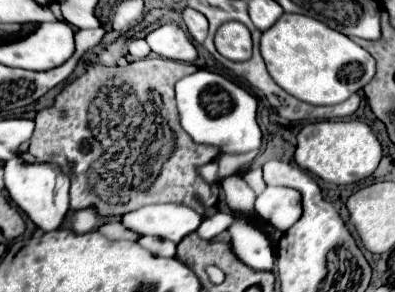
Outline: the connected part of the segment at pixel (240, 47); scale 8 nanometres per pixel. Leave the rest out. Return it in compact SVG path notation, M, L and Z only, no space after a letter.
M229 21L215 33L215 49L231 61L247 61L251 57L251 33L245 25Z

